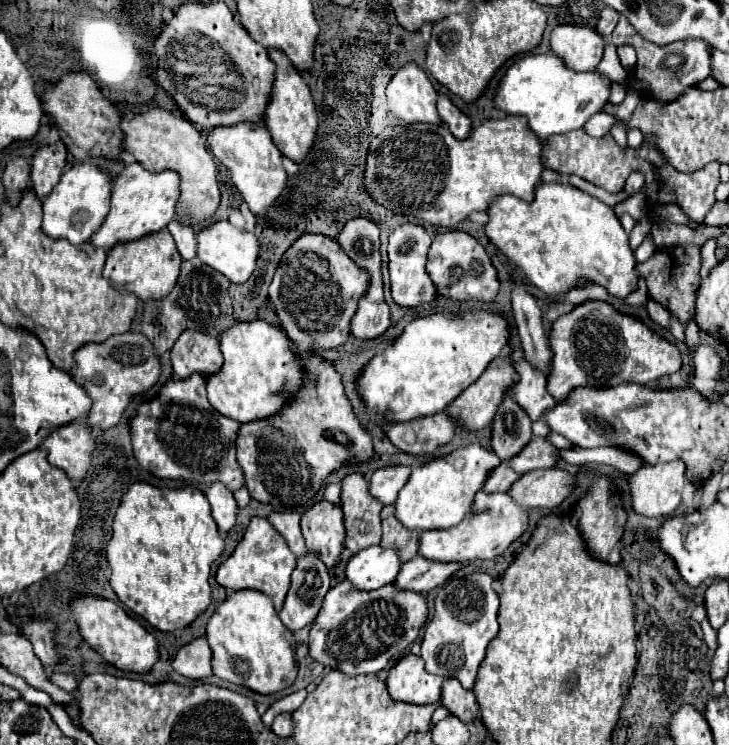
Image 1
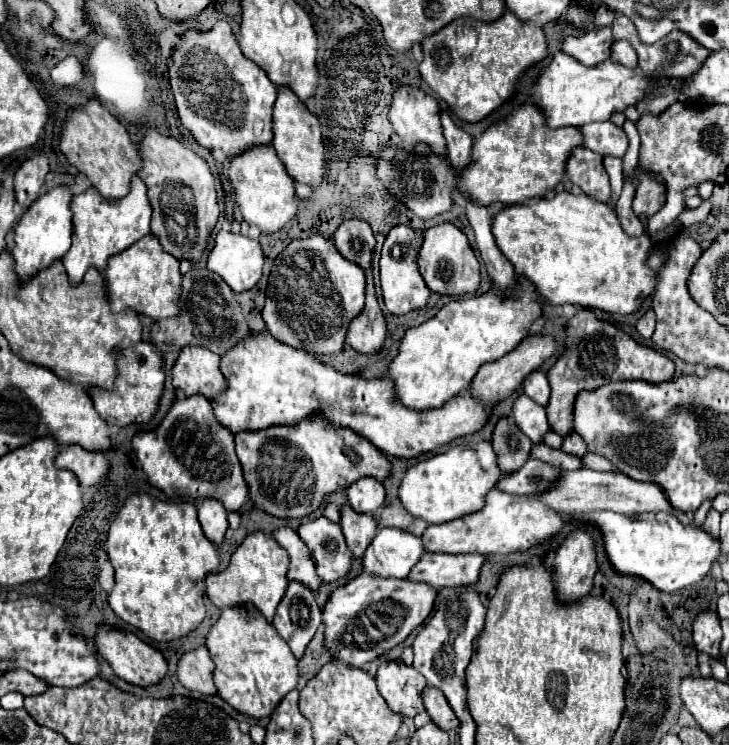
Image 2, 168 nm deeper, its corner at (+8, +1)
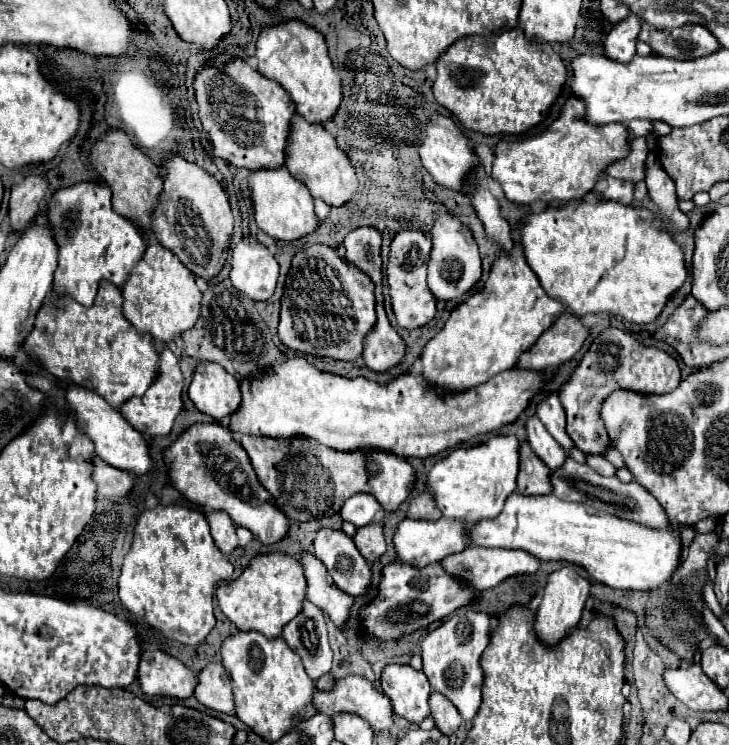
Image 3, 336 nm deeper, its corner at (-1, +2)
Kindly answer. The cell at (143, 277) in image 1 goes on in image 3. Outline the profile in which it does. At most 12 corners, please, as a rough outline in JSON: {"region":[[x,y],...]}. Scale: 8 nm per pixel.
{"region":[[157,241],[121,287],[123,315],[169,343],[199,317],[195,275]]}

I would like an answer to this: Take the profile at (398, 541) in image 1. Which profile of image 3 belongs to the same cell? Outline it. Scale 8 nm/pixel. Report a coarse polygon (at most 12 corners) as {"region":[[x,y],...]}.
{"region":[[429,491],[417,495],[405,513],[409,519],[437,521],[441,511]]}

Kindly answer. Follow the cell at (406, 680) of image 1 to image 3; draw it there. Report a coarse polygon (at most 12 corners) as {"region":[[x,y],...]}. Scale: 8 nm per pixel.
{"region":[[387,665],[381,689],[395,715],[421,723],[431,689],[423,671]]}

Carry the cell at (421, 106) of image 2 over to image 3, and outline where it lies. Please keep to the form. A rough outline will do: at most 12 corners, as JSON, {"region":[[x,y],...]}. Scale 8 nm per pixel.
{"region":[[433,113],[419,145],[435,183],[465,191],[479,163],[449,115]]}

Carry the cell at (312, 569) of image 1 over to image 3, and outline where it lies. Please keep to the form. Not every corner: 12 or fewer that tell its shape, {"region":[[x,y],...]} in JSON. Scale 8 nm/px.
{"region":[[311,601],[283,627],[311,679],[329,673],[333,653],[323,611]]}

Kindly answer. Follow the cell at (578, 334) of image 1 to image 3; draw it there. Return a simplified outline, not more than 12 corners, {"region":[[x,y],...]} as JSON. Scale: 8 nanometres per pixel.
{"region":[[607,327],[559,399],[583,453],[609,437],[601,401],[615,389],[671,393],[677,361]]}

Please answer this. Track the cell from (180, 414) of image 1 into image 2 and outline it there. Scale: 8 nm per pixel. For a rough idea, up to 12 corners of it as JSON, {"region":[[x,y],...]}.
{"region":[[204,396],[132,440],[170,498],[250,500],[234,434]]}

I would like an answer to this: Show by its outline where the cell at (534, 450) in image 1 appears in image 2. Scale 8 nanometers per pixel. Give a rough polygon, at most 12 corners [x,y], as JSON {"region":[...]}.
{"region":[[532,446],[532,458],[562,470],[582,468],[582,458],[564,450]]}

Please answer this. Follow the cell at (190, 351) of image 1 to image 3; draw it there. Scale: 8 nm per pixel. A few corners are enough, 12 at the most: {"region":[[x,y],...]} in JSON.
{"region":[[201,361],[189,399],[213,419],[241,403],[239,381],[221,365]]}

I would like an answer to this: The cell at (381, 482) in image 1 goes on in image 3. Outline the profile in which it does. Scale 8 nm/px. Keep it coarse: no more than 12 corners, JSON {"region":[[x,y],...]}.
{"region":[[355,493],[345,501],[341,519],[369,525],[381,509],[373,495]]}

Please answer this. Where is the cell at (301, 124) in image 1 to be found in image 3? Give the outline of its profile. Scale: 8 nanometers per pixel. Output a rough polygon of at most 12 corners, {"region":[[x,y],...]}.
{"region":[[291,119],[285,167],[331,207],[355,171],[323,125]]}

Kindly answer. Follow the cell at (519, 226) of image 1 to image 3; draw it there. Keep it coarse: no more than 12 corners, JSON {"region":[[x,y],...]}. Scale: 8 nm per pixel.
{"region":[[531,213],[519,243],[577,317],[653,323],[687,275],[663,217]]}

